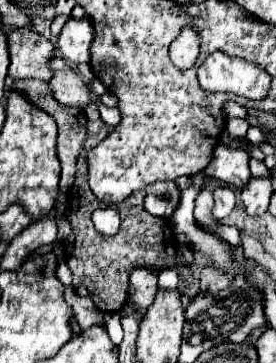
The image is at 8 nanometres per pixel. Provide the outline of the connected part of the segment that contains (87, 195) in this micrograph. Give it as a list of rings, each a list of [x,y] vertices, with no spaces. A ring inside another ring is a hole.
[[[87,151],[81,153],[77,161],[77,175],[75,183],[69,191],[69,213],[65,219],[71,223],[71,235],[65,239],[65,255],[67,265],[73,273],[73,289],[81,297],[91,297],[93,303],[97,303],[97,309],[103,313],[115,313],[121,311],[127,303],[127,287],[129,287],[129,273],[137,267],[149,267],[149,269],[163,269],[165,265],[171,265],[177,253],[177,241],[173,237],[173,231],[169,229],[169,221],[161,217],[153,217],[143,209],[143,197],[145,191],[131,193],[125,201],[121,201],[115,209],[121,215],[121,229],[113,237],[105,237],[101,233],[95,233],[95,227],[91,223],[91,213],[99,207],[107,207],[103,201],[97,201],[93,197],[93,191],[87,183],[87,165],[85,165]]]

